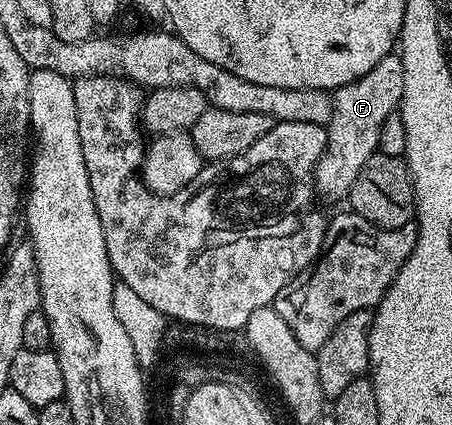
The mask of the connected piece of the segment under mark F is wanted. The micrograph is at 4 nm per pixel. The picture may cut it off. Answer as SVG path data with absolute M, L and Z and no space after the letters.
M398 54L381 57L369 73L357 81L339 88L333 95L333 113L327 124L327 148L315 166L314 190L327 199L339 199L348 194L361 173L361 165L379 150L381 125L385 117L399 106L399 98L405 89L405 69Z

